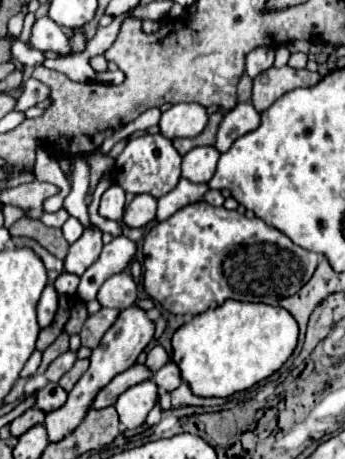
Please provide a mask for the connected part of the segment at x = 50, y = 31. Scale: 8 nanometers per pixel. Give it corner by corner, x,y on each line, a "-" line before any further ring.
43,16
33,24
33,32
31,32
31,40
29,40
31,48
37,48
41,52
51,50
55,54
68,55
71,53
70,40
63,33
58,24
55,24
51,18

